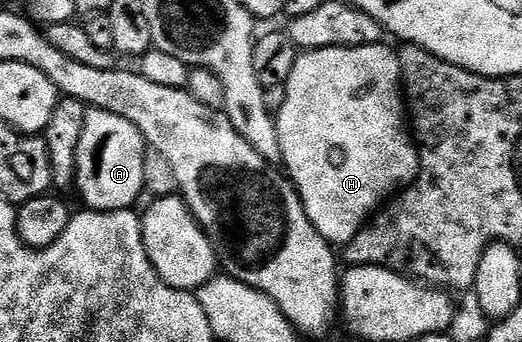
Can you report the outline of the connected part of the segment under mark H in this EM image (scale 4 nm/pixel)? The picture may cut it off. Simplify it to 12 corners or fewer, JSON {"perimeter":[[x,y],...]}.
{"perimeter":[[397,51],[298,54],[275,113],[319,234],[417,180]]}

